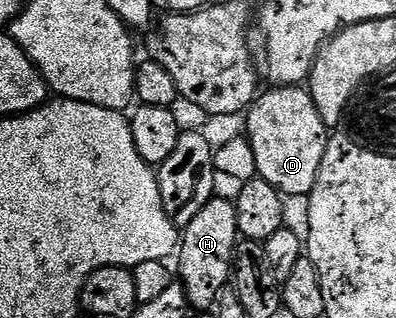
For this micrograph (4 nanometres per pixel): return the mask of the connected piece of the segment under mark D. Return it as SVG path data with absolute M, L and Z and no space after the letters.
M282 85L266 90L247 110L247 136L255 151L257 177L271 183L271 187L278 189L286 198L308 198L319 175L319 163L323 163L323 151L327 151L330 126L323 123L308 88Z

